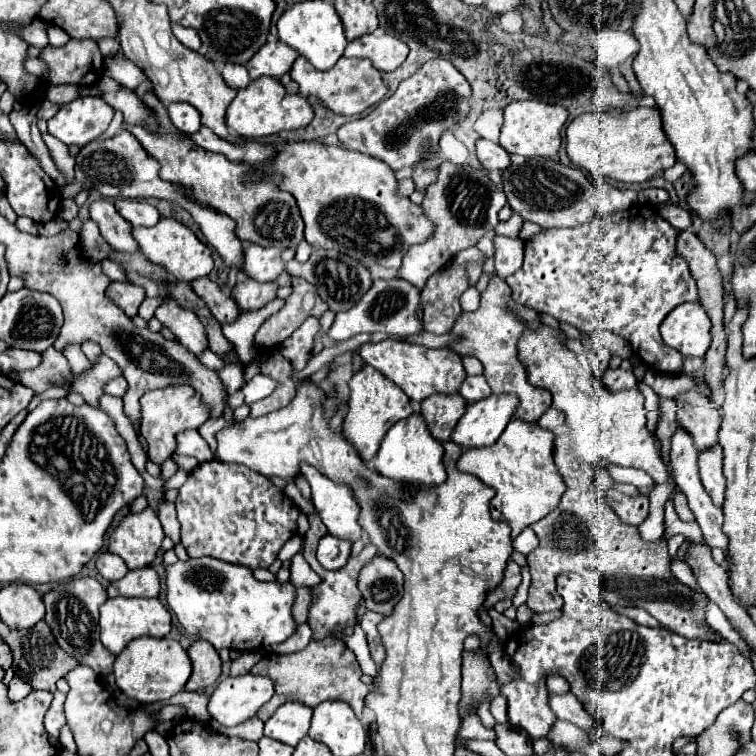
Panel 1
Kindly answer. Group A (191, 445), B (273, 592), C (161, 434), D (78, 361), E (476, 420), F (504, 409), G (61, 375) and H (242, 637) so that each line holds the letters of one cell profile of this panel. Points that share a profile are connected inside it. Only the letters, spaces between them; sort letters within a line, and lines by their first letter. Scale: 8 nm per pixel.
A
B H
C
D
E F
G

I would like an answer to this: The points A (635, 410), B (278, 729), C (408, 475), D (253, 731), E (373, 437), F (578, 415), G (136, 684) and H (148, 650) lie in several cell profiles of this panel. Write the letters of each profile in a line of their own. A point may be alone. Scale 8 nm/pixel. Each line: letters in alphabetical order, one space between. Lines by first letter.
A F
B
C
D
E
G H

